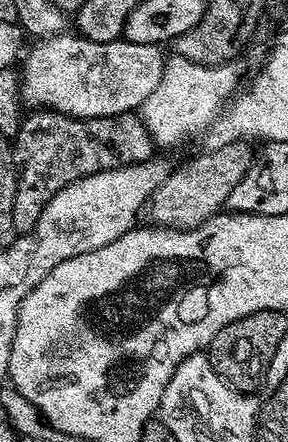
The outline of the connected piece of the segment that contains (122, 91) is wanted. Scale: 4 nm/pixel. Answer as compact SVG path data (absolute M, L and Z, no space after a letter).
M78 34L45 36L34 41L35 44L22 57L23 70L19 81L19 96L24 105L32 104L35 110L50 110L77 118L97 118L116 116L122 112L135 112L161 82L165 52L157 44L134 44L122 38L113 42L93 42L84 40Z

